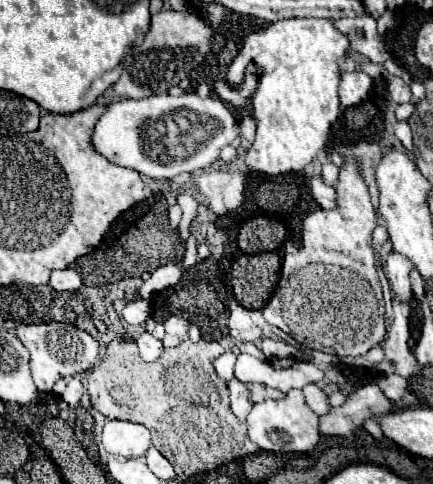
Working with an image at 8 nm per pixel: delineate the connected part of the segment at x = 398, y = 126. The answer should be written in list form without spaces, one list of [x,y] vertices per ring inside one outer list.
[[[396,121],[394,124],[394,134],[396,137],[403,143],[402,141],[409,141],[404,142],[405,148],[411,152],[412,147],[412,131],[407,121]]]

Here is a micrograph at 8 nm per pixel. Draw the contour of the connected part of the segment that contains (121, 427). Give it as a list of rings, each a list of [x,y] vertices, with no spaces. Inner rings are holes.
[[[106,421],[102,431],[102,445],[112,455],[140,457],[152,445],[150,431],[140,423]]]

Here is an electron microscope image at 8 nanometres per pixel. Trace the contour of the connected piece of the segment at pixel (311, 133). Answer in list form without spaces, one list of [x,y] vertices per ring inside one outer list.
[[[282,19],[268,25],[264,31],[250,33],[228,67],[226,81],[244,81],[244,69],[250,61],[260,65],[262,73],[258,79],[258,87],[250,99],[254,119],[258,123],[258,133],[254,145],[246,153],[246,165],[252,171],[264,175],[280,175],[294,169],[304,169],[310,165],[316,155],[324,149],[330,127],[340,115],[338,101],[338,83],[340,83],[340,61],[350,53],[350,39],[334,27],[332,19]]]

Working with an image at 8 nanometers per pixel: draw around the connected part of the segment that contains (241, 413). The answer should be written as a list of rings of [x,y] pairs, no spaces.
[[[232,379],[232,383],[228,385],[228,389],[230,389],[230,407],[232,407],[234,415],[244,423],[248,411],[252,409],[252,403],[248,399],[248,389],[238,379]]]

